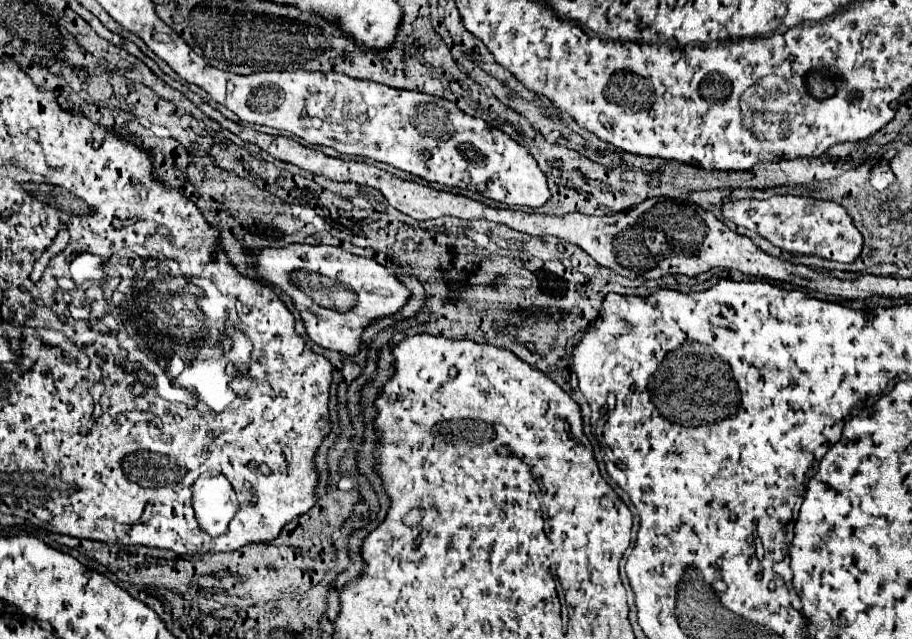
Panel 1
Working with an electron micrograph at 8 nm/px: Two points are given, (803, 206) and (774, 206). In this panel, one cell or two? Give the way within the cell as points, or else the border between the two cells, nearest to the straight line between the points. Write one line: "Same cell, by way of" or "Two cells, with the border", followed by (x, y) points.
Same cell, by way of (788, 207)

